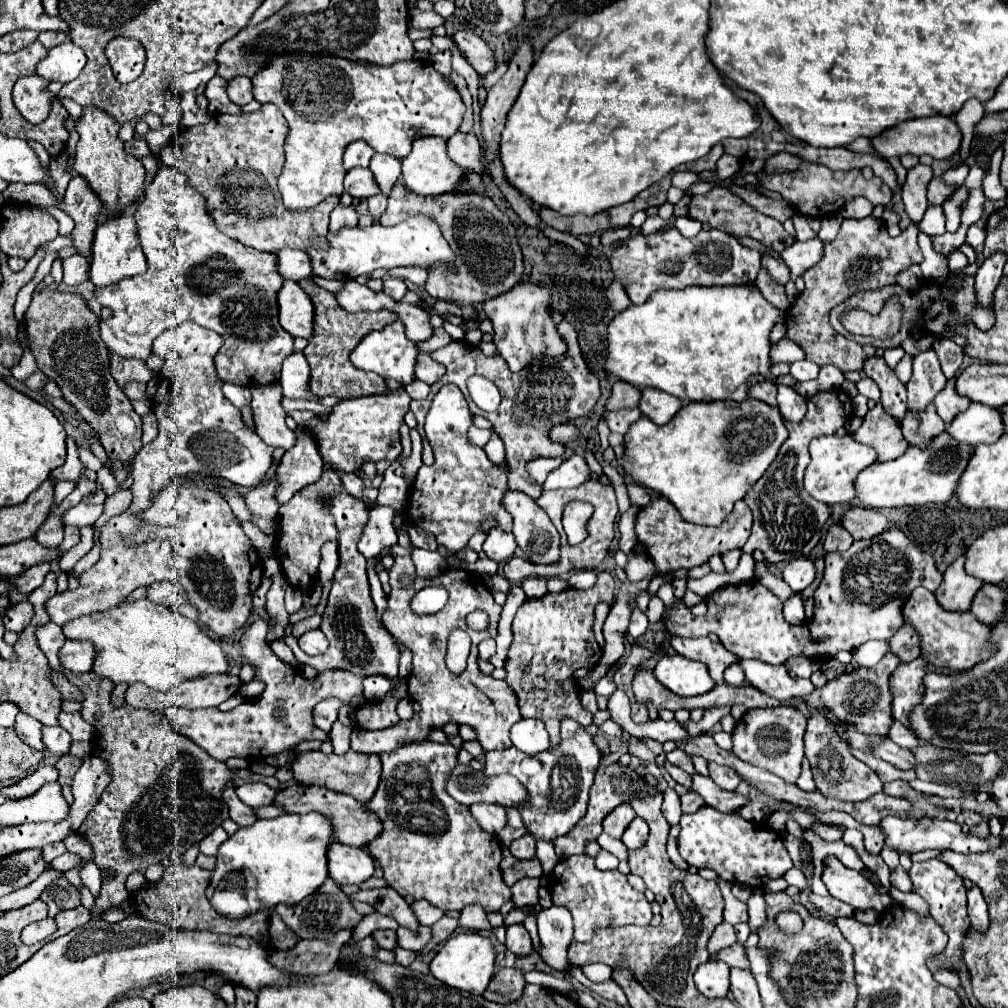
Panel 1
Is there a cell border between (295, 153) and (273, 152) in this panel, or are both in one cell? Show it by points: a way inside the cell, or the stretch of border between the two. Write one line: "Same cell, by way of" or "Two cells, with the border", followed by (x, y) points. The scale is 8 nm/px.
Two cells, with the border (281, 113), (284, 114), (286, 121), (288, 121), (289, 131), (285, 142), (285, 163), (277, 182), (278, 191), (280, 192)

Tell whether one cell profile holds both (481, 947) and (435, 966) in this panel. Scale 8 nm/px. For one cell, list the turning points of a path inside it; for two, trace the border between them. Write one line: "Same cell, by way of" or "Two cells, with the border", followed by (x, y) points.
Same cell, by way of (474, 961)

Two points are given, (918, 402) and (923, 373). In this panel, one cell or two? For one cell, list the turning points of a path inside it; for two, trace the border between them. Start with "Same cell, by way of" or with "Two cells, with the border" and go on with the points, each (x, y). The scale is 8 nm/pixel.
Same cell, by way of (923, 388)

